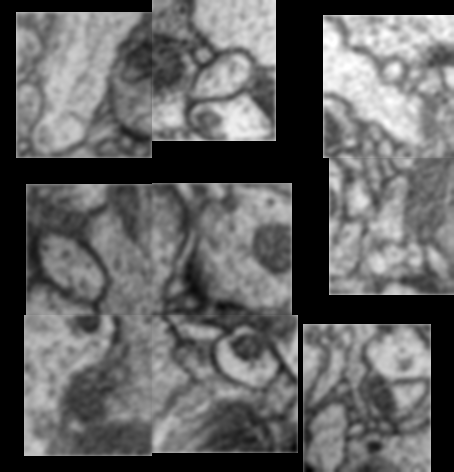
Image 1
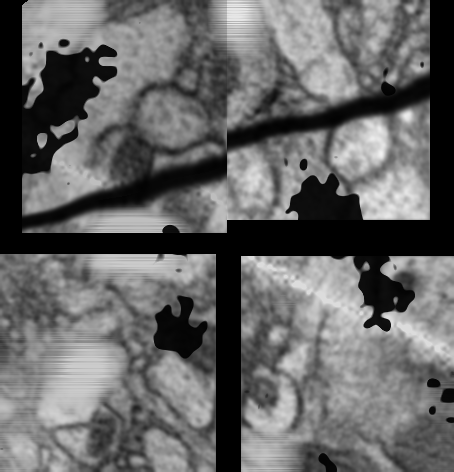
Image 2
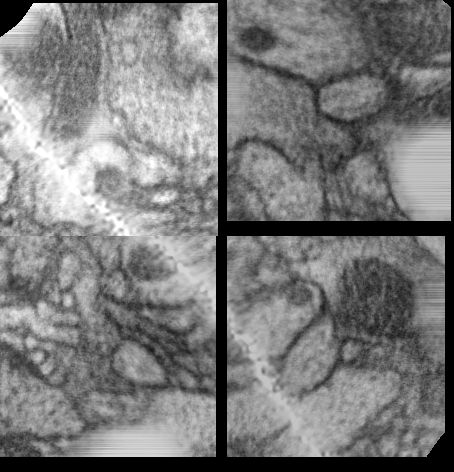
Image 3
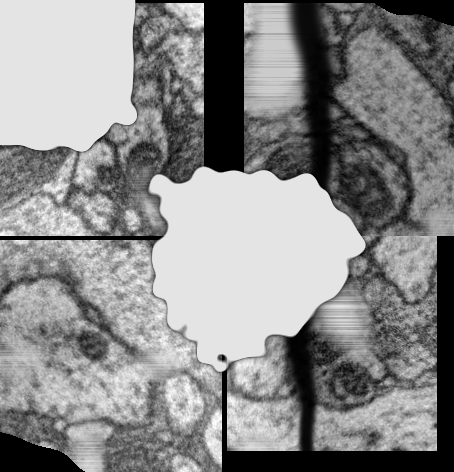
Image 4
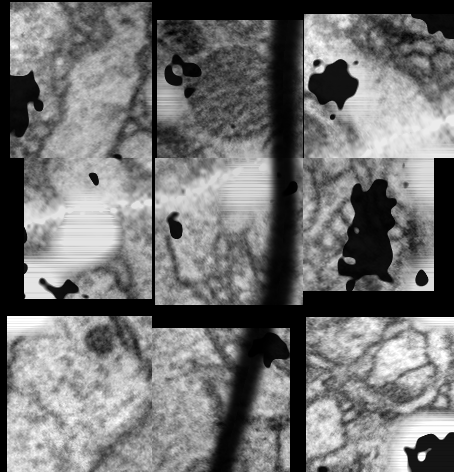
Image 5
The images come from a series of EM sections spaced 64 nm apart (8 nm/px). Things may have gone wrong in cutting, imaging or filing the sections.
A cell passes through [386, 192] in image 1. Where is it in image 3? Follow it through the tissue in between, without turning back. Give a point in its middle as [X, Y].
[103, 332]

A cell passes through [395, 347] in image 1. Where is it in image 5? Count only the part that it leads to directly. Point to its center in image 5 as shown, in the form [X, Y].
[400, 354]

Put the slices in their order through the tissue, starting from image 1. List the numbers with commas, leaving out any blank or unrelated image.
1, 2, 3, 4, 5

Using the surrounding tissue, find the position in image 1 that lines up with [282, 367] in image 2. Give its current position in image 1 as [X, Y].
[218, 334]

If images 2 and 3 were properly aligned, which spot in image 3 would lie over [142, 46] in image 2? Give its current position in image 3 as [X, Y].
[353, 399]

